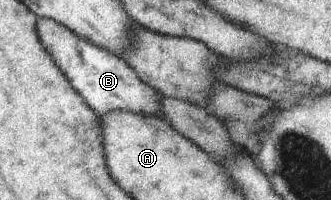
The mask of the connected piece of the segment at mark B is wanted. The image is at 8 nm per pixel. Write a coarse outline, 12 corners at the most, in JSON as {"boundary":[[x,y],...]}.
{"boundary":[[53,19],[42,46],[100,117],[160,115],[160,93],[122,57]]}

